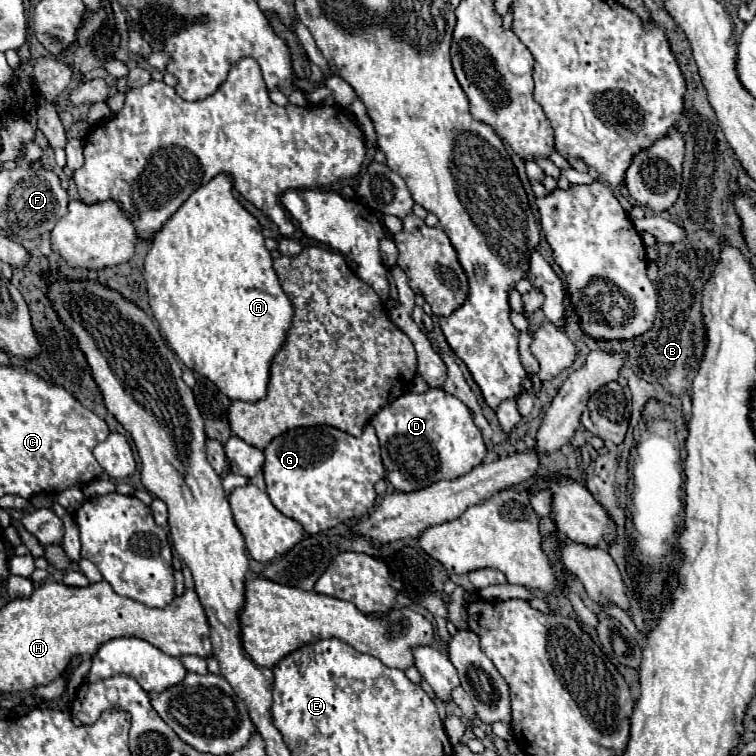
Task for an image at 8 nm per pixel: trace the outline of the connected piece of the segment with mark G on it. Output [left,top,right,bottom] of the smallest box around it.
[263,424,385,534]

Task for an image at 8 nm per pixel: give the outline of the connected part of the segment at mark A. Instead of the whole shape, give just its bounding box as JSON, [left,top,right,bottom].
[143,174,293,402]

